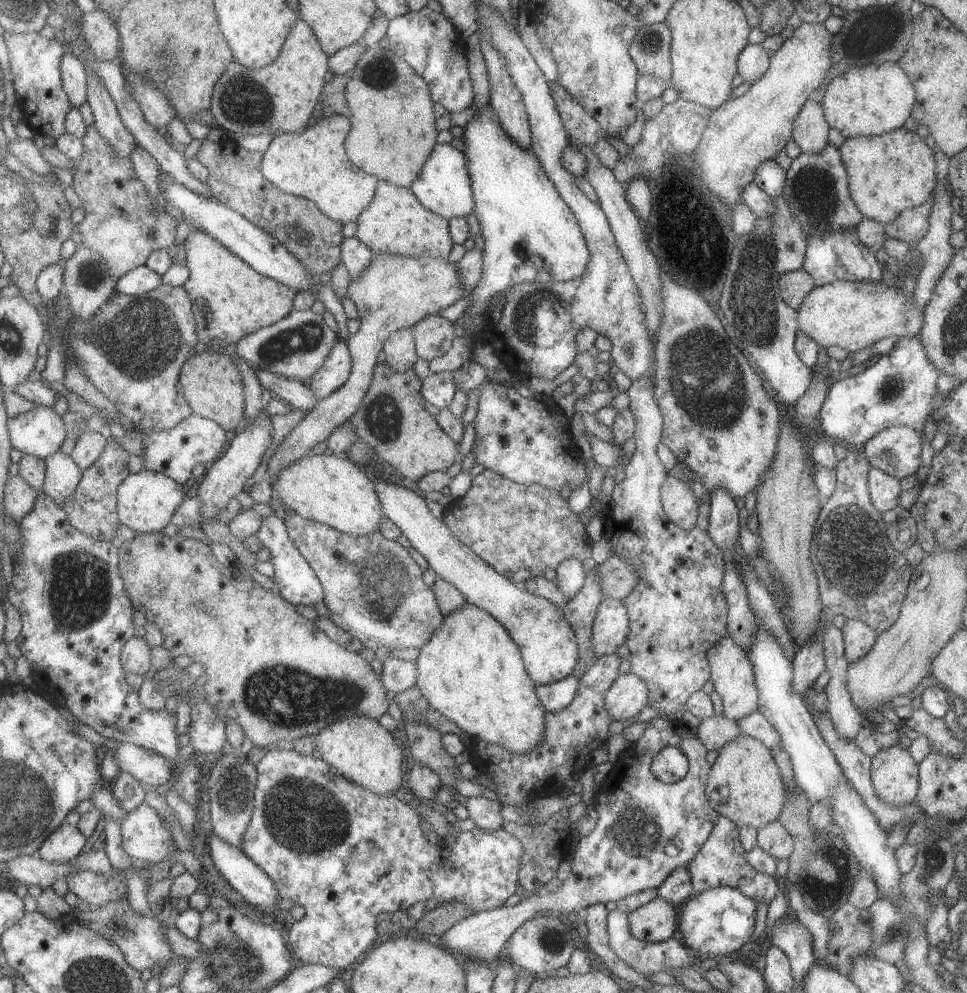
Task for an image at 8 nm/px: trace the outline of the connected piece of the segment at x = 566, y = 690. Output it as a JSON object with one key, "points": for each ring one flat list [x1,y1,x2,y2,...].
{"points":[[574,674,562,681,548,685,539,685,537,694,548,713,556,713,567,708,576,699,581,679]]}

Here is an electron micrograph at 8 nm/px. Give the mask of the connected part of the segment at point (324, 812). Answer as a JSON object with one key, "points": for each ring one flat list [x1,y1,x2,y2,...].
{"points":[[272,747,256,765,259,776,254,800,254,815,248,829,245,831,241,848,273,879,281,897,288,898,305,908,304,917,293,924,288,934,290,947,294,950,294,958,300,964,325,965,326,967,346,970,349,964,359,962,370,952,369,948,373,946,373,918,378,918,381,913,409,910,419,900,425,903,426,900,432,898,437,901,437,905,460,900,465,901,475,912,479,912,503,908,513,894,522,893,519,875,524,846,516,836,507,832,504,827,496,831,486,831,477,826,470,831,459,834,453,846,445,846,441,842,433,846,427,840,425,832,421,830,423,816,421,816,419,810,422,802,409,788,400,788,393,794,378,795,376,792,363,788,360,784,346,777,332,764,325,762,325,759,304,755,294,749,285,750]]}

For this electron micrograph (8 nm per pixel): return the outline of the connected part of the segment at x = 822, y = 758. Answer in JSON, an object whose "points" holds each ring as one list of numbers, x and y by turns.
{"points":[[759,620,753,644,749,645,746,655,751,663,756,683,758,694,756,709,780,736,781,746,789,755,792,764,795,782,811,804,815,801,830,804,832,823,840,828,841,836,859,866,871,871,877,885,878,896,889,897,891,900,897,898,902,874,898,871,894,850,887,846,887,833,881,830,857,791,845,778,831,749,821,738,804,698,792,689,792,661,785,656,777,639,774,639,769,629]]}

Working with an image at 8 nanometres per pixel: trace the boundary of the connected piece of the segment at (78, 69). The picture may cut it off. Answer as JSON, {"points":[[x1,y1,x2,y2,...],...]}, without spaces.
{"points":[[71,50,64,54,62,76,72,106,81,106,88,100,88,70,84,62]]}

